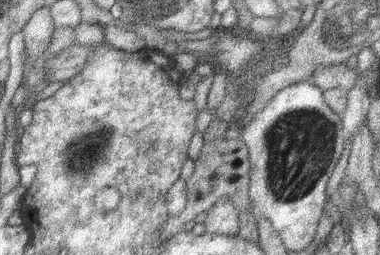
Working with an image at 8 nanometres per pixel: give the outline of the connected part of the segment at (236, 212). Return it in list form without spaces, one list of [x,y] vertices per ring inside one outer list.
[[[223,198],[207,212],[207,234],[237,236],[241,234],[241,210],[231,198]]]

